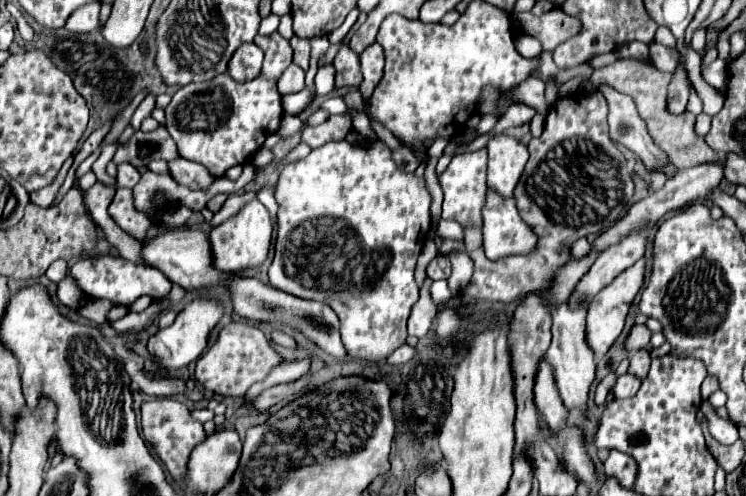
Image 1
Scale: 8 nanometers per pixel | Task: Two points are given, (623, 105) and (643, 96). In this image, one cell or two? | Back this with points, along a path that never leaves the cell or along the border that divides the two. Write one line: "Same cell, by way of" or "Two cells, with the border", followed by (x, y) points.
Two cells, with the border (605, 85), (616, 89), (619, 93), (632, 97), (635, 105), (638, 107), (639, 115), (642, 116), (647, 125)

